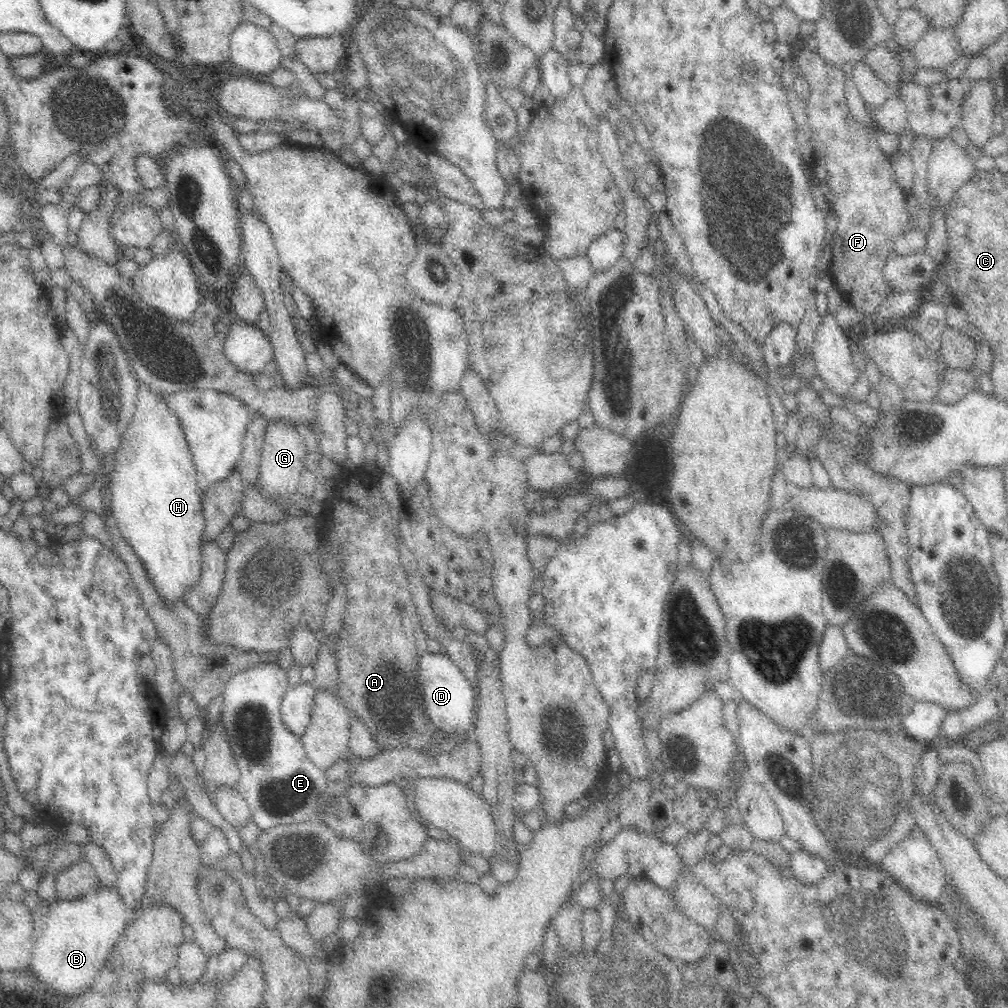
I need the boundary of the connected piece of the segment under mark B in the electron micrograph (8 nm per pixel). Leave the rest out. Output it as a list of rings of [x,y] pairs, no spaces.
[[[101,882],[75,899],[38,903],[32,916],[35,936],[28,970],[42,985],[52,988],[52,992],[66,994],[69,998],[79,995],[88,990],[88,985],[107,964],[132,915],[118,887]]]

